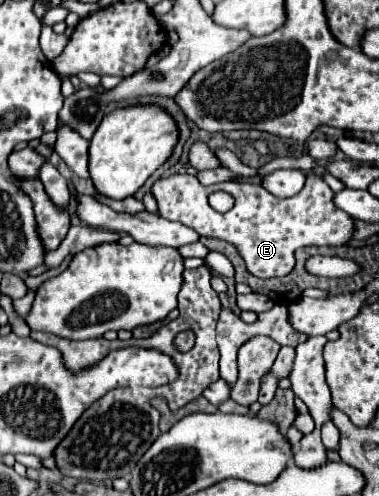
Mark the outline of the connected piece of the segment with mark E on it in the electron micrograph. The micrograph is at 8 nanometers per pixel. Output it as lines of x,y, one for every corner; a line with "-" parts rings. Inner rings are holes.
181,173
159,179
153,185
153,193
159,203
161,217
183,223
199,231
199,235
203,237
217,237
233,243
243,255
247,271
261,279
283,277
291,273
295,265
293,257
295,249
307,245
345,245
353,233
351,217
331,203
333,191
329,189
329,185
323,181
321,175
307,177
303,191
291,199
279,199
261,185
251,183
229,181
203,187
197,181
197,177
-
213,191
225,191
233,195
235,199
233,209
227,213
217,213
209,209
207,197

